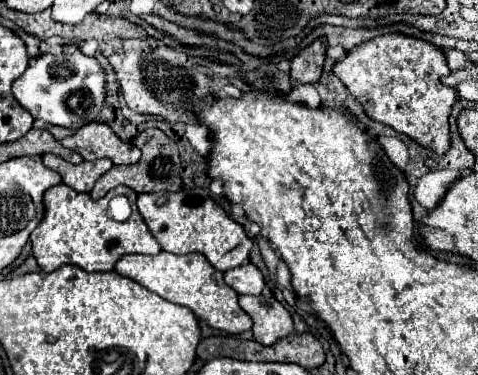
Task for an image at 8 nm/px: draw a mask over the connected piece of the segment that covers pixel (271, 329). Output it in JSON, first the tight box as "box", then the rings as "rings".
{"box":[239,295,293,345],"rings":[[[239,295],[239,307],[253,319],[253,337],[261,345],[273,345],[293,331],[289,311],[271,295]]]}

